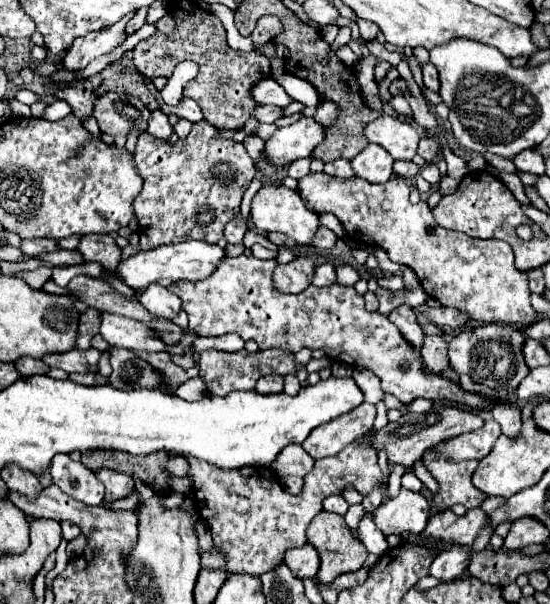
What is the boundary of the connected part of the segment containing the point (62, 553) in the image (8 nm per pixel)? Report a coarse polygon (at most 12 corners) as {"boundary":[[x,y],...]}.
{"boundary":[[62,538],[56,549],[55,568],[46,575],[45,587],[65,569],[68,563],[66,553],[68,541]]}

